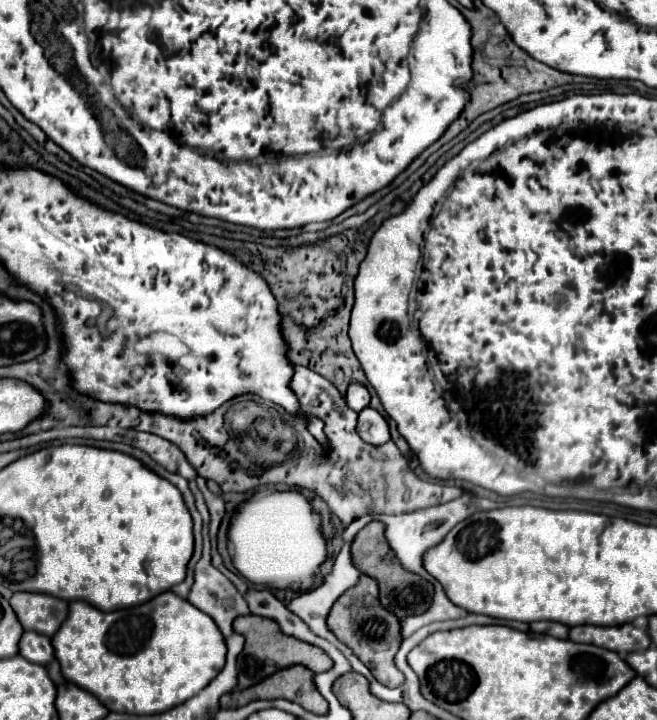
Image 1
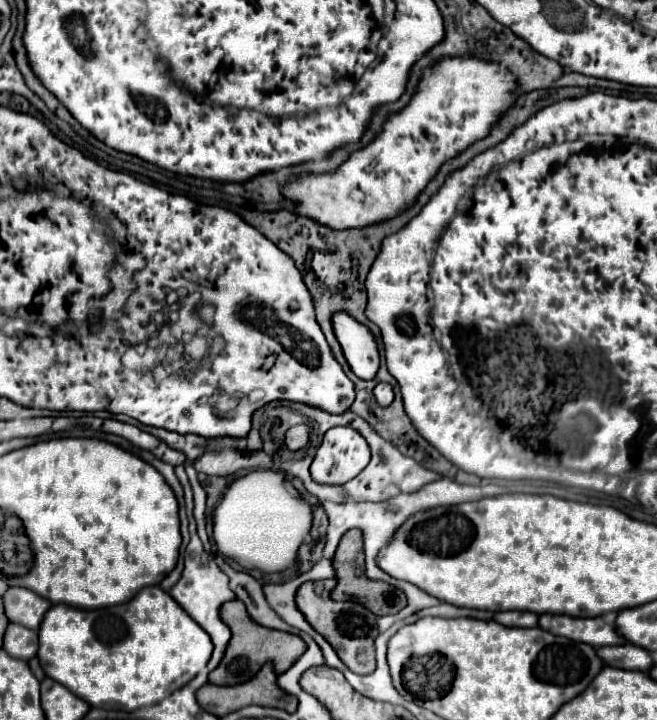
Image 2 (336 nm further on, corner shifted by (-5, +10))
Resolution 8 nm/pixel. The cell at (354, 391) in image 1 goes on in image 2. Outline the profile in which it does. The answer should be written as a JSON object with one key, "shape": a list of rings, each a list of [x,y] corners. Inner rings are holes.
{"shape":[[[339,312],[333,316],[333,328],[353,374],[361,380],[373,380],[379,370],[379,352],[367,326]]]}

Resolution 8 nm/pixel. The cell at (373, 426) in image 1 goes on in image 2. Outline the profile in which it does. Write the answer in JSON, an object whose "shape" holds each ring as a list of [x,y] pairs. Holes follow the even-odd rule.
{"shape":[[[381,382],[381,384],[377,384],[375,386],[375,390],[373,390],[373,394],[375,394],[375,398],[377,398],[377,402],[379,402],[379,406],[389,406],[391,402],[393,402],[393,390],[391,390],[391,386],[389,384],[385,384],[385,382]]]}

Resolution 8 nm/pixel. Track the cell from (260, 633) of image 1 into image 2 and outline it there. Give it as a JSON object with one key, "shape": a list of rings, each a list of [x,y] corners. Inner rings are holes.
{"shape":[[[231,600],[231,602],[223,604],[221,606],[221,620],[231,628],[233,636],[229,640],[229,648],[225,652],[225,658],[209,674],[209,682],[211,684],[221,684],[221,686],[243,684],[249,678],[253,678],[257,674],[257,670],[265,662],[273,662],[275,672],[283,674],[305,652],[305,642],[299,636],[287,634],[287,632],[279,632],[279,630],[271,630],[271,628],[263,628],[263,626],[255,624],[253,618],[249,618],[249,614],[245,610],[245,604],[241,600]]]}

